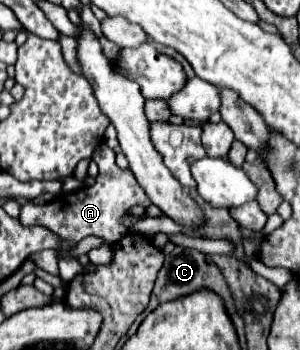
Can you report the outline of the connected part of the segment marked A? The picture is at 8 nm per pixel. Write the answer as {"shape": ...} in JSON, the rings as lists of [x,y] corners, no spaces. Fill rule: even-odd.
{"shape":[[[102,143],[92,155],[92,159],[98,165],[98,177],[92,187],[83,187],[76,192],[54,197],[50,203],[44,203],[44,205],[34,205],[34,203],[22,205],[20,223],[24,227],[42,225],[64,241],[64,247],[58,249],[58,255],[56,255],[58,265],[60,265],[60,277],[64,283],[74,279],[78,273],[84,273],[78,259],[68,255],[70,249],[74,249],[84,237],[90,237],[90,235],[100,237],[104,243],[110,243],[110,245],[116,243],[122,237],[122,233],[128,233],[126,225],[122,223],[122,217],[128,213],[128,209],[137,204],[142,204],[145,208],[151,205],[144,189],[132,177],[132,171],[122,171],[116,165],[114,157],[116,157],[114,149],[110,149],[106,143]]]}

